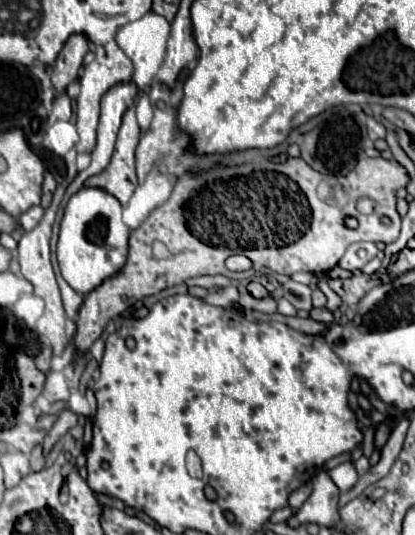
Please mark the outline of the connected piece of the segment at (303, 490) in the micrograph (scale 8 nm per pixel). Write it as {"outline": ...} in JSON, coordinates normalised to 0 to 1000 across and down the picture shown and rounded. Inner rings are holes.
{"outline":[[[747,901],[730,905],[699,923],[694,931],[694,944],[706,951],[720,951],[742,933],[749,920],[752,905]]]}

